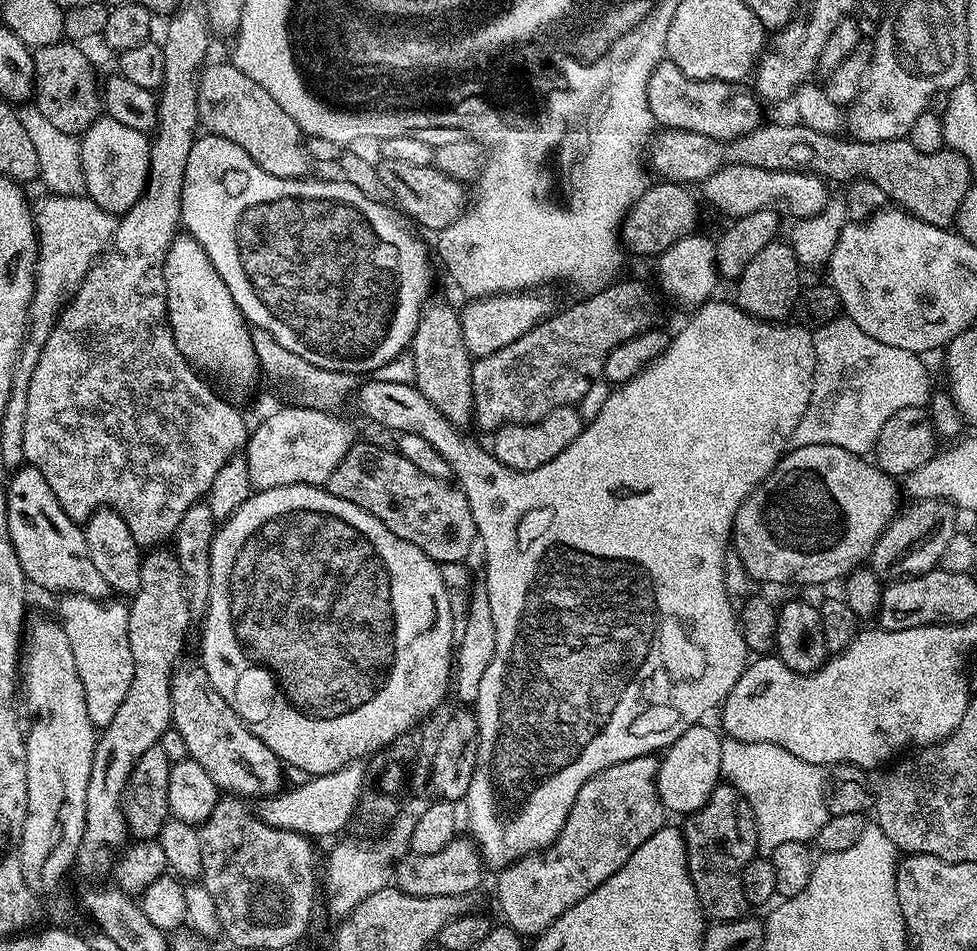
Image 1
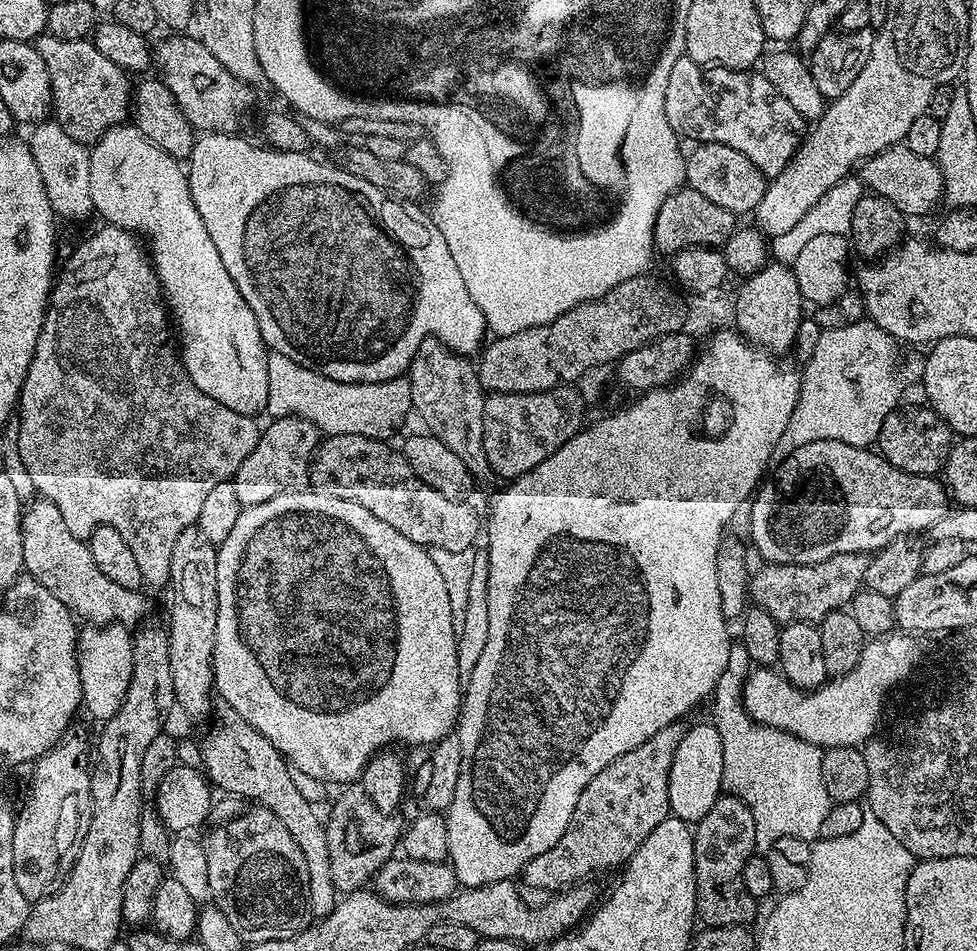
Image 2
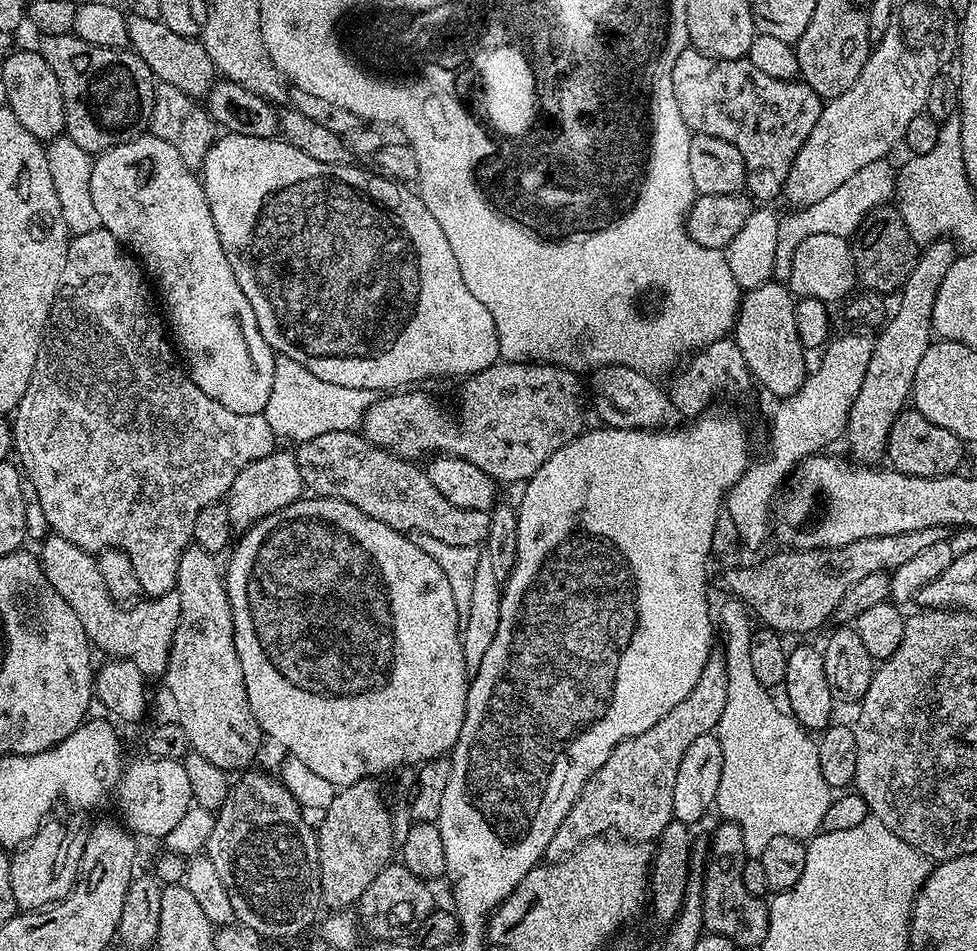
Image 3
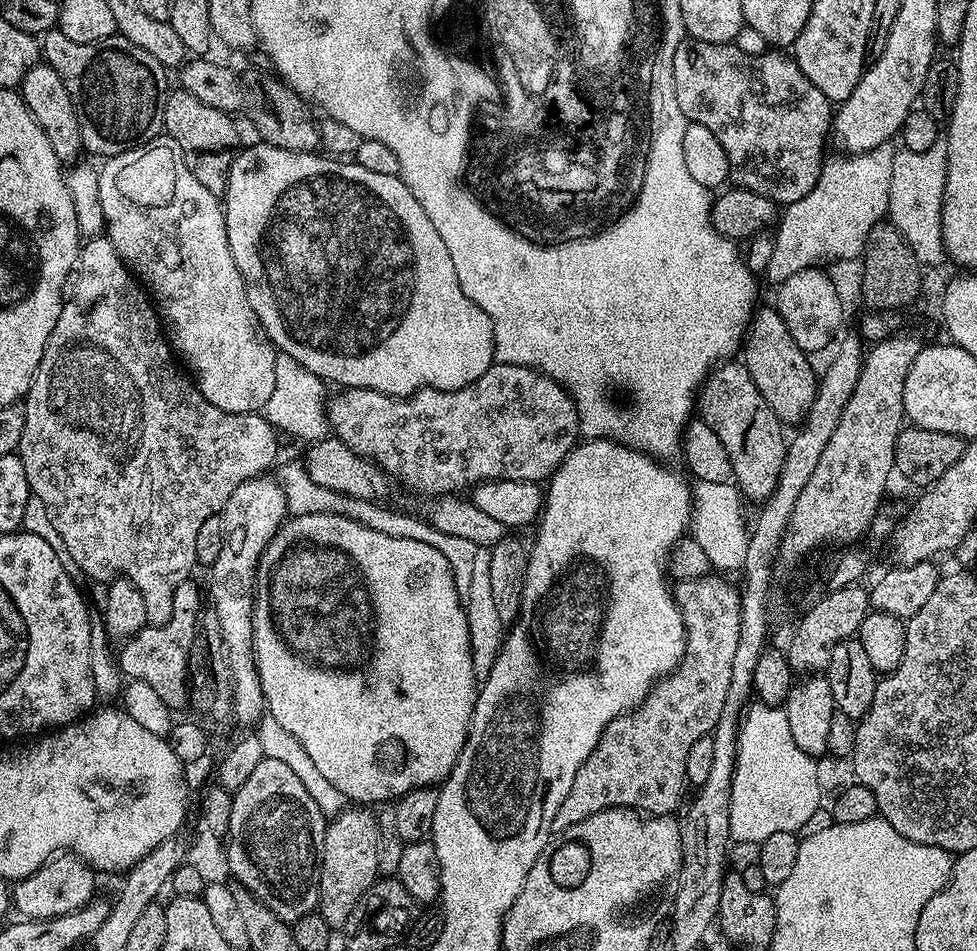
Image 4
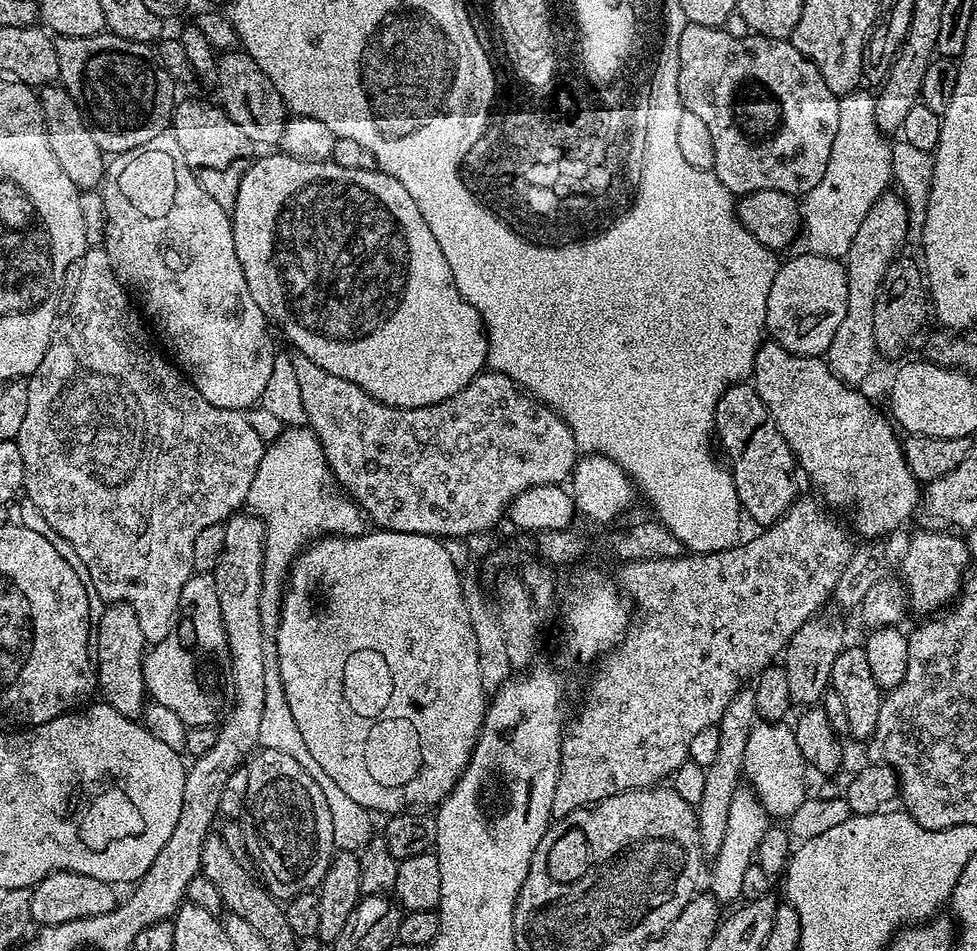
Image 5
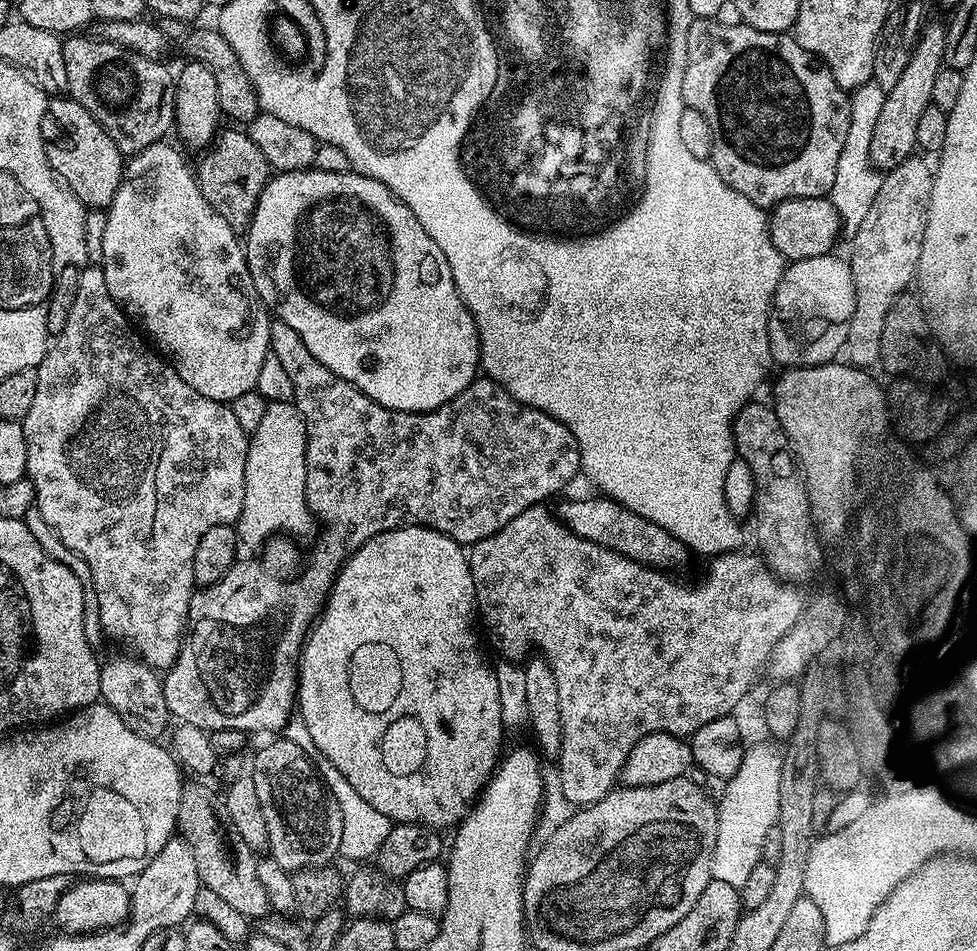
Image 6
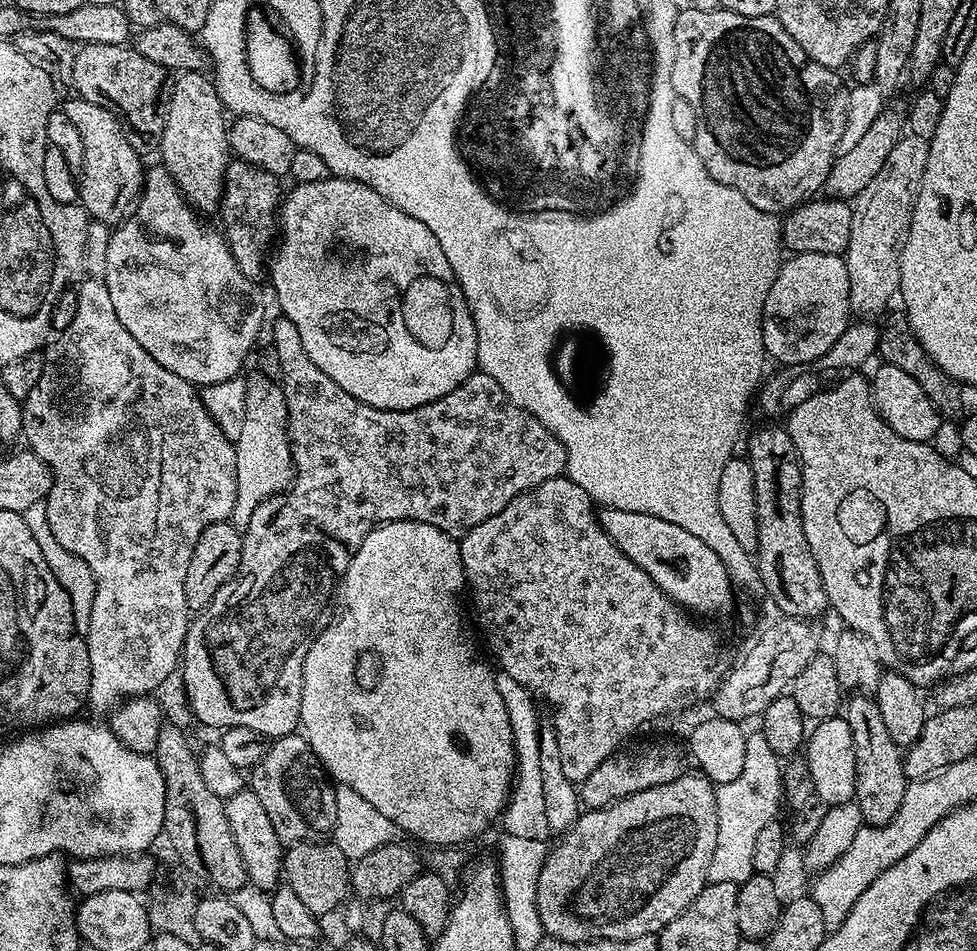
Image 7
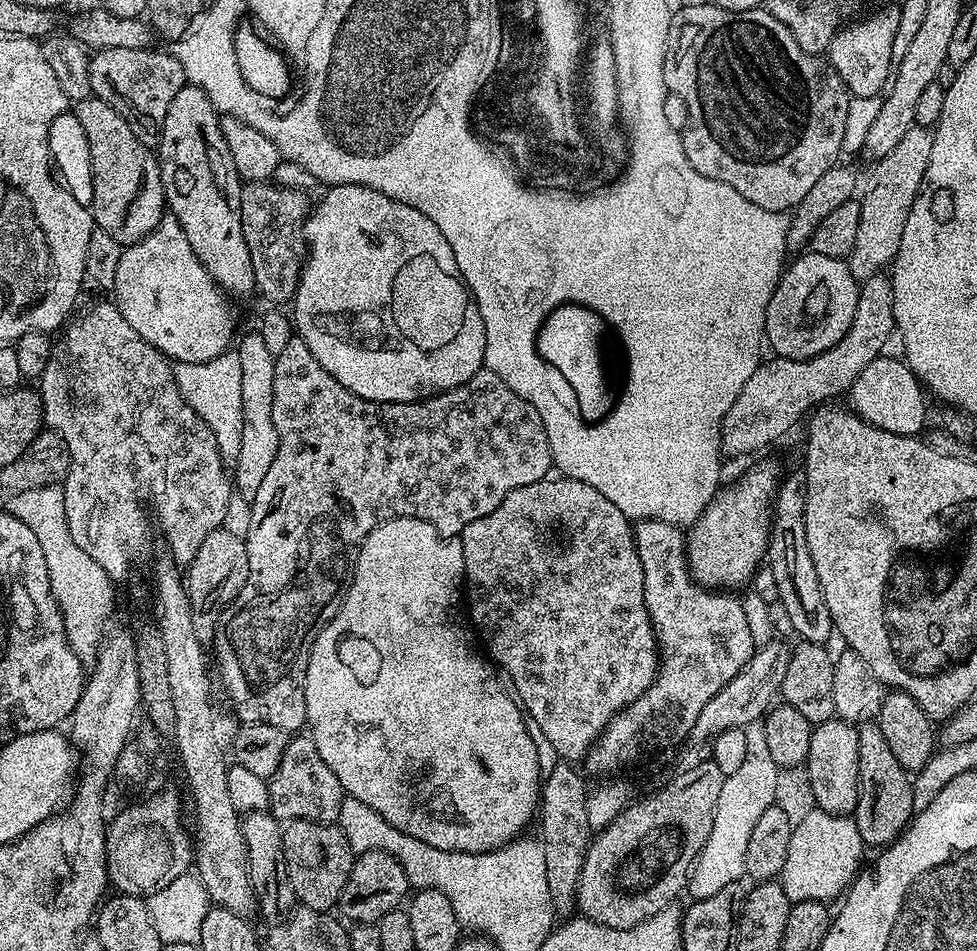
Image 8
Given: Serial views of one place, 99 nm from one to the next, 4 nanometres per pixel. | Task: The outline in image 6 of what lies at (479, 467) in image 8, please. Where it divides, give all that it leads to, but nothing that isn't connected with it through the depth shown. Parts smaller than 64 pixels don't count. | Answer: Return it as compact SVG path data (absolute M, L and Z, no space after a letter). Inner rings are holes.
M273 319L270 323L270 342L268 343L270 352L274 355L274 357L278 358L279 364L282 365L283 369L290 376L290 382L293 384L293 394L291 399L294 401L296 409L300 411L302 414L302 418L304 419L305 426L305 434L306 434L306 498L308 499L308 509L312 512L315 523L317 525L320 524L324 529L320 532L320 537L316 540L316 545L313 546L312 549L309 550L308 553L305 554L304 557L301 558L298 553L296 553L295 548L290 545L293 543L284 542L288 544L272 544L269 543L267 545L268 552L261 551L259 553L260 560L244 560L241 559L239 562L233 563L232 567L229 568L228 573L223 576L218 582L214 582L213 584L201 587L199 590L193 591L192 593L192 601L190 602L190 606L188 607L188 623L186 625L186 635L180 646L180 653L178 654L176 661L172 664L172 667L167 669L163 673L162 679L164 681L164 694L166 696L166 706L168 707L169 713L179 723L189 724L190 726L198 726L199 728L204 729L205 732L211 734L213 732L217 732L218 730L226 730L227 728L233 728L234 730L238 730L239 732L243 732L245 734L251 734L251 732L276 732L285 727L288 721L293 719L294 709L298 704L298 661L300 658L300 649L304 646L304 641L314 623L314 621L319 617L327 599L328 592L332 589L332 583L336 580L337 573L340 572L343 567L344 561L348 559L349 555L353 552L358 551L365 542L368 540L374 539L375 536L381 536L383 532L392 532L395 528L406 528L409 526L419 526L422 528L433 528L435 532L441 532L442 534L446 534L452 540L456 540L462 546L471 546L479 542L482 538L490 538L490 534L494 534L498 529L502 526L506 526L506 522L510 522L510 518L514 518L518 514L522 514L528 508L533 508L535 506L541 505L543 502L548 502L544 500L548 500L551 498L555 492L560 492L564 487L567 486L568 483L571 482L575 476L578 476L580 472L580 451L578 450L578 442L574 438L574 434L570 434L570 430L566 426L562 426L562 422L558 422L554 419L550 414L546 414L542 410L538 410L537 408L531 408L530 406L526 406L522 402L518 402L515 400L508 391L501 386L500 384L494 383L492 380L487 378L477 378L470 382L470 386L466 386L466 390L462 390L462 394L454 394L454 398L450 398L450 402L446 402L442 406L438 406L434 410L430 410L429 412L395 412L394 410L390 410L389 408L383 408L380 404L375 404L370 397L366 394L362 394L362 390L358 390L351 384L350 382L346 382L342 378L338 378L338 374L334 374L330 370L326 370L326 366L322 366L322 362L318 362L318 358L314 358L314 354L310 354L310 350L306 350L306 342L302 342L302 338L298 338L297 332L291 326L286 326L286 322L282 322L278 319ZM272 556L280 556L280 564L284 568L296 568L301 564L302 568L300 572L276 572L272 573Z

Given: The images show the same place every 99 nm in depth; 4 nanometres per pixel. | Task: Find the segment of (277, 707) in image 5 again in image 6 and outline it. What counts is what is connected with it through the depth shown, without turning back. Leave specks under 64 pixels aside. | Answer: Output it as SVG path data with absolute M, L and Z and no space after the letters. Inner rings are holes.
M299 718L289 720L286 725L286 736L287 739L294 741L307 754L308 759L316 767L317 774L328 787L328 792L334 798L334 802L342 814L342 842L340 843L339 855L341 857L345 856L348 860L360 860L356 862L371 861L375 857L378 846L382 846L383 840L386 839L386 834L390 834L393 821L388 820L386 814L374 810L374 806L370 806L370 802L366 802L366 798L362 798L362 794L358 794L358 790L354 790L354 786L350 786L350 782L342 774L342 770L335 768L312 745L310 730L306 730L303 720Z

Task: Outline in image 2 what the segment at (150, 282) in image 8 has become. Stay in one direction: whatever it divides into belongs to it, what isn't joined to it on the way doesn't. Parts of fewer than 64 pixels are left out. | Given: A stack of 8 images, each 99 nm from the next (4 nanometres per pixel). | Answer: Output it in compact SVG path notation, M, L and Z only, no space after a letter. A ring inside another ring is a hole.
M135 126L111 128L90 148L90 198L95 215L100 215L105 225L125 228L141 237L148 236L146 244L150 249L152 267L160 280L167 311L178 333L180 358L194 386L198 386L202 394L214 398L214 402L222 402L226 410L251 417L255 417L256 412L263 413L267 406L270 356L264 339L260 337L254 310L250 310L246 298L242 298L238 286L234 286L230 274L226 274L226 266L222 266L214 242L210 242L210 234L206 234L206 222L202 222L202 214L198 214L194 206L188 173L181 161L154 146L154 142L150 142L150 138Z

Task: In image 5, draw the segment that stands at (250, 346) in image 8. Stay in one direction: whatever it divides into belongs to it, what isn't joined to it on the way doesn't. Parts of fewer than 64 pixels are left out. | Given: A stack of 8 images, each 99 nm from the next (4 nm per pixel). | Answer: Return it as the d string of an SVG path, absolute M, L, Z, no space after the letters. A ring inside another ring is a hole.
M307 426L285 427L278 434L278 438L271 441L271 443L265 447L264 453L262 454L262 462L258 464L258 474L254 474L254 483L250 485L247 507L250 509L251 515L257 516L257 518L260 519L260 523L264 525L264 567L268 570L272 570L272 568L291 569L293 560L295 560L309 544L325 536L363 536L370 528L368 516L334 483L332 473L328 471L328 463L324 457L324 446L320 443L316 435L312 433L311 428Z

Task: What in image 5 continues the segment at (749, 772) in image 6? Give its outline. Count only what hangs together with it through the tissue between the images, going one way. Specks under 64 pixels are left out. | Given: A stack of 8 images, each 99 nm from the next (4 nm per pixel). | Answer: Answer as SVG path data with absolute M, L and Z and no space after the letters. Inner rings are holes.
M748 786L737 787L736 793L730 798L730 814L726 817L726 832L722 834L722 846L711 861L712 888L710 892L721 905L732 906L741 899L742 878L746 875L749 866L754 863L758 842L762 842L762 834L766 834L769 826L768 811L764 809L756 793Z

